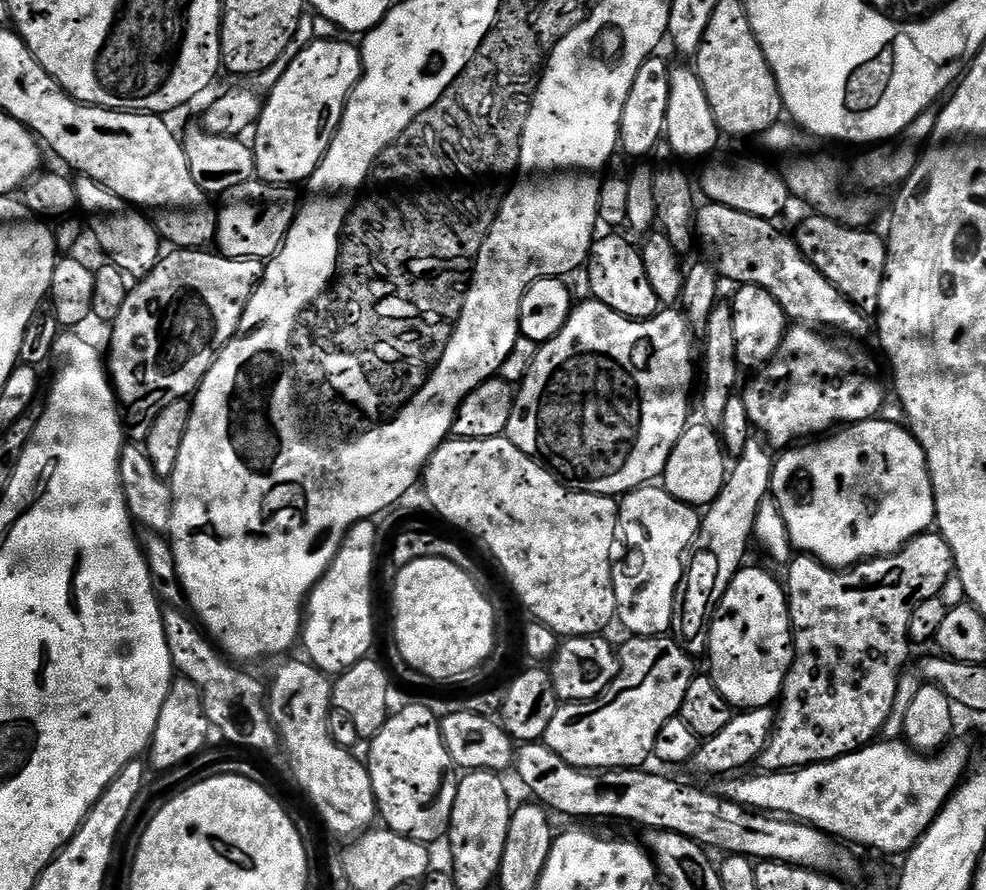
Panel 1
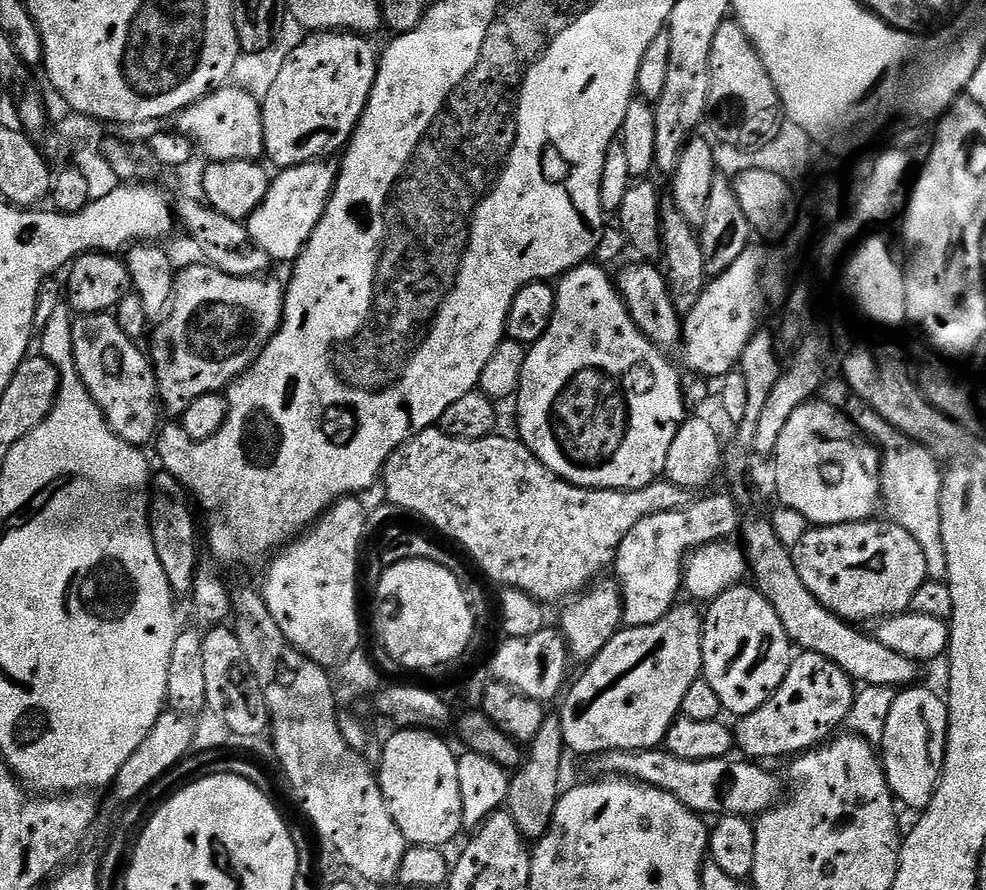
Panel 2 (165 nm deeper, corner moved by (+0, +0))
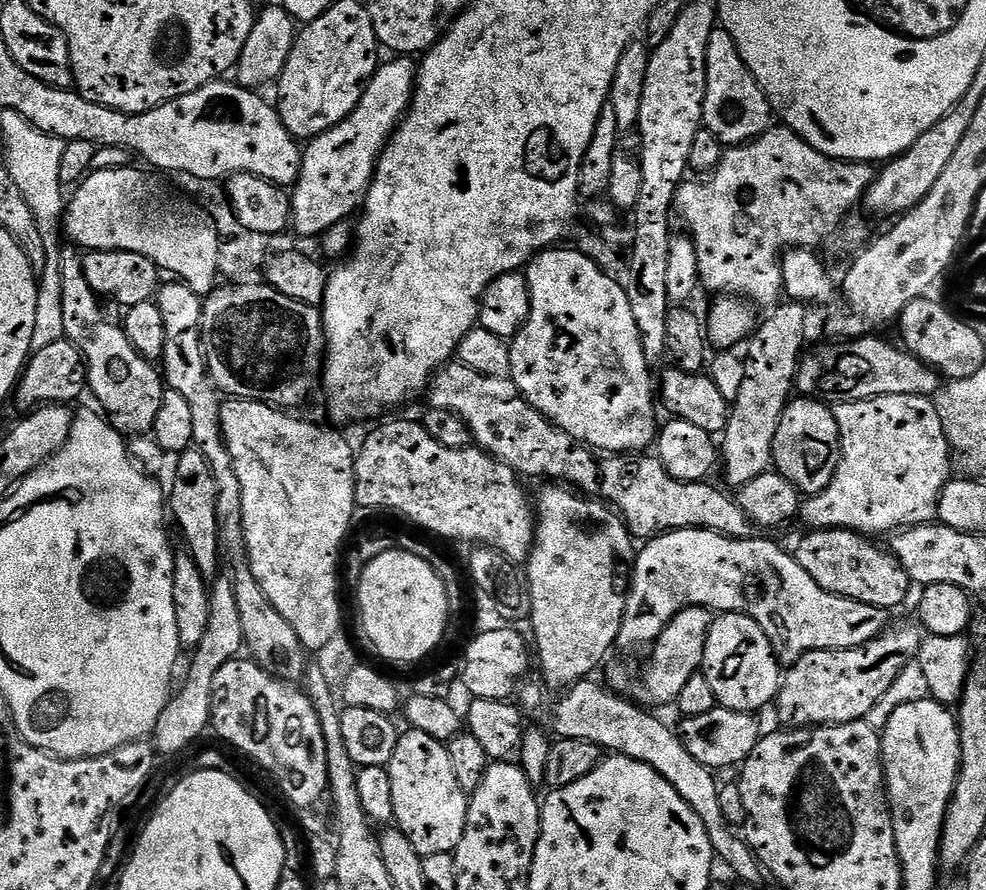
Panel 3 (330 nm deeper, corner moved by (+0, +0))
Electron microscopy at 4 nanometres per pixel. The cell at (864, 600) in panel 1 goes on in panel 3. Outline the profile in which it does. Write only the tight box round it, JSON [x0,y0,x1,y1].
[794,528,910,610]

